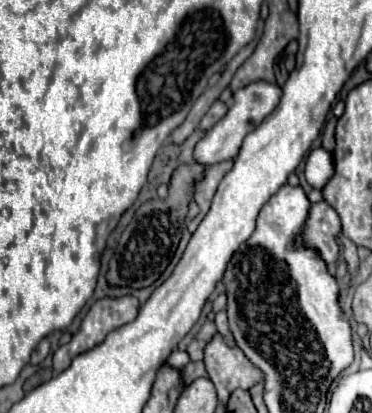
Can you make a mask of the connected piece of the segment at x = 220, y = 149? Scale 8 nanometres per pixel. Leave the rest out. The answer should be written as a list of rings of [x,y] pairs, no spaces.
[[[266,80],[250,82],[248,86],[236,90],[234,96],[232,96],[232,104],[230,104],[228,114],[214,128],[210,128],[204,134],[204,138],[196,144],[196,148],[194,148],[194,160],[200,162],[200,164],[206,164],[206,166],[212,166],[212,164],[236,158],[238,156],[236,142],[238,142],[238,148],[240,148],[244,136],[250,130],[254,130],[276,108],[280,96],[282,96],[282,88],[278,84],[272,84],[272,82],[266,82]]]

